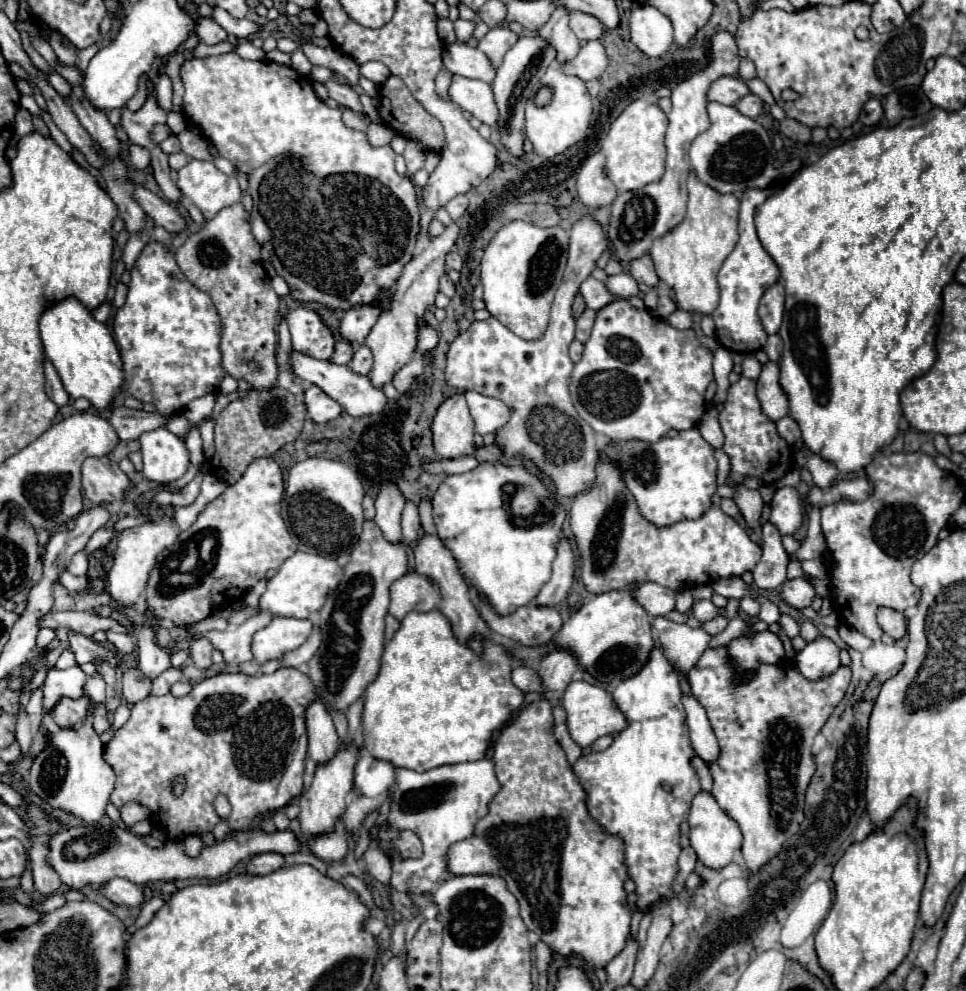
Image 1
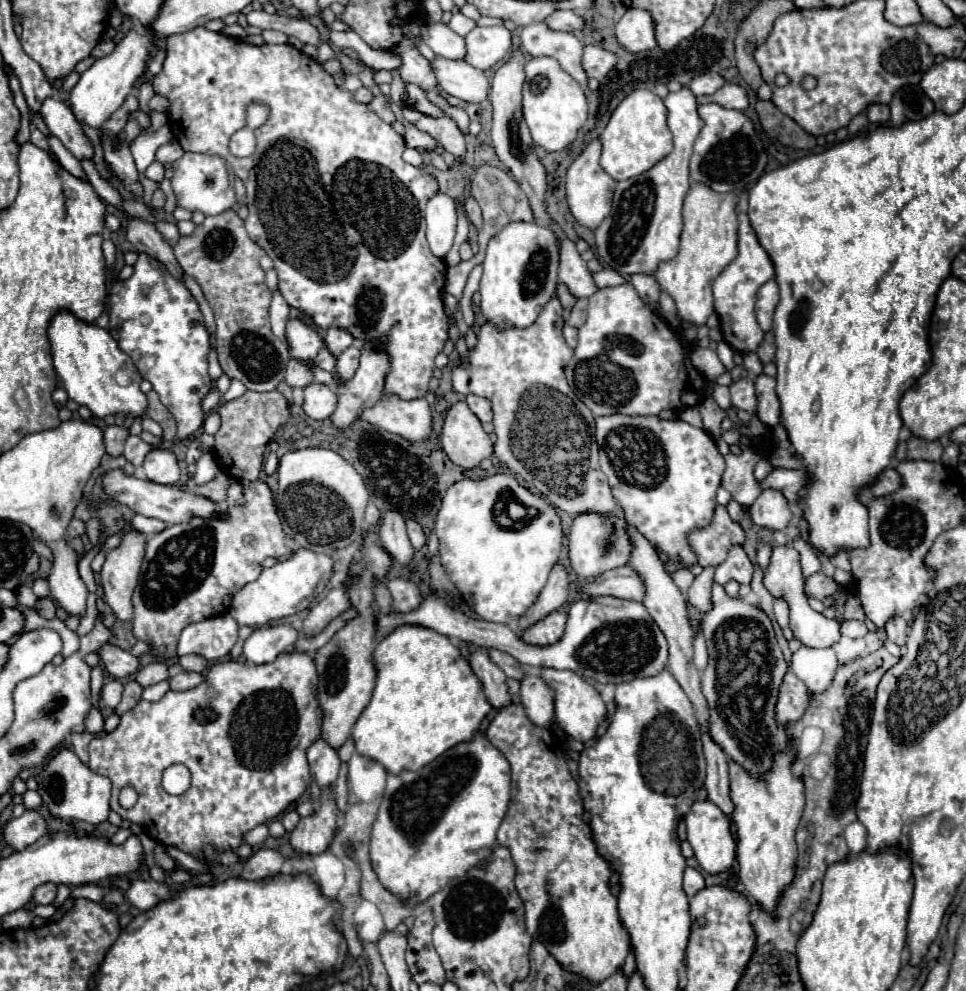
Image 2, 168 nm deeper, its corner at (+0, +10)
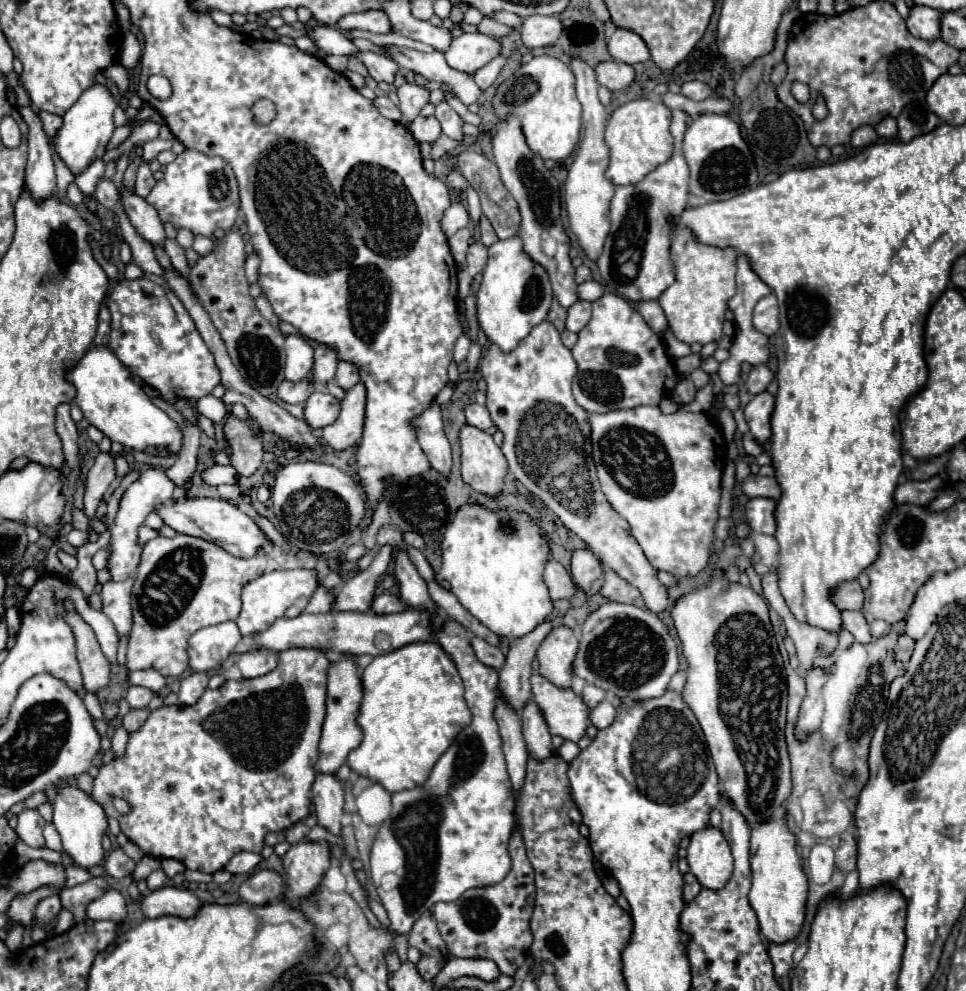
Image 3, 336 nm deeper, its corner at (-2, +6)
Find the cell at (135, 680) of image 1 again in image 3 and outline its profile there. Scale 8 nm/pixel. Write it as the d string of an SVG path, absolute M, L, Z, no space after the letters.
M132 708L126 716L122 716L122 726L128 732L134 732L134 730L138 730L144 724L144 720L148 718L148 714L150 714L148 708Z

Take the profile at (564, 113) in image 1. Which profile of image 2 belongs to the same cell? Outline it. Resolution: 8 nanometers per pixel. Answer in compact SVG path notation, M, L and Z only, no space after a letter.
M550 56L532 58L526 66L526 80L522 86L522 112L530 128L536 146L542 146L546 152L564 150L578 134L588 116L586 96L580 84Z

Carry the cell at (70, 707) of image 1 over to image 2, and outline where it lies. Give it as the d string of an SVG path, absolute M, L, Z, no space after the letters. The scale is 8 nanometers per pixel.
M82 732L82 734L74 734L68 738L68 744L72 746L72 752L80 758L80 762L88 764L88 744L92 740L92 734Z

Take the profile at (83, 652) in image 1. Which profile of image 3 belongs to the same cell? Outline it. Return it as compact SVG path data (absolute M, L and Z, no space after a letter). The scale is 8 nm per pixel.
M152 668L128 672L128 680L134 686L146 686L146 688L150 688L154 692L160 692L164 688L164 684L166 684L164 676L160 672L156 672L156 670L152 670Z

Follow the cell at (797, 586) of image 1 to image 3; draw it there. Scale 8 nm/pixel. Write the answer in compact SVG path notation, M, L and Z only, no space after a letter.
M850 580L844 584L836 584L836 588L832 588L830 592L830 600L840 610L860 610L864 602L864 592L856 580Z

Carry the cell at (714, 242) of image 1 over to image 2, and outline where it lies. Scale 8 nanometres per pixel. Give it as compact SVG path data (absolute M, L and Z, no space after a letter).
M694 184L684 198L682 208L682 236L678 256L654 274L656 282L664 292L672 296L678 308L682 322L698 328L706 324L708 316L714 312L712 284L714 278L736 258L736 236L738 236L738 218L736 218L736 200L732 192L718 194L704 184Z

